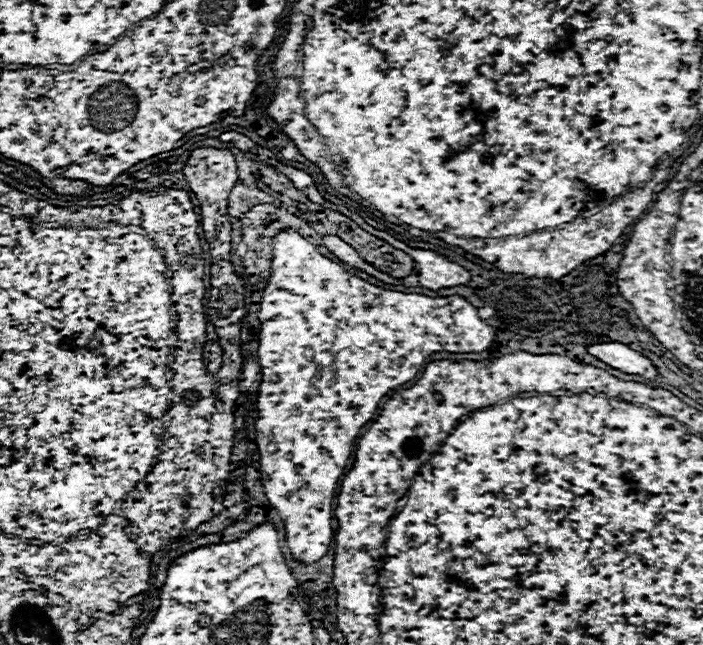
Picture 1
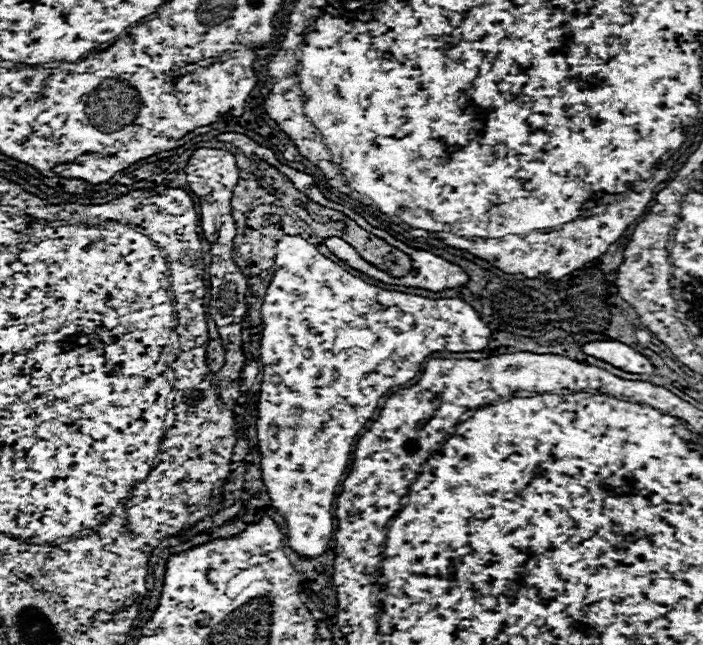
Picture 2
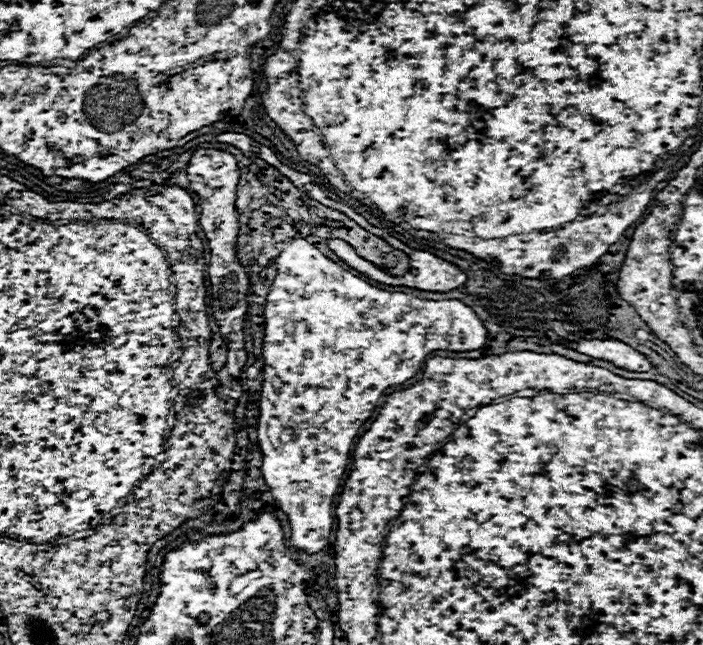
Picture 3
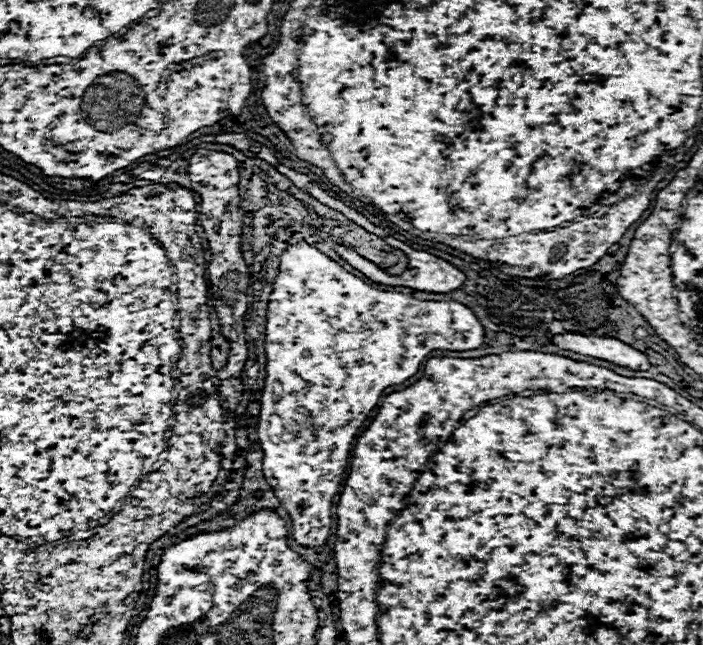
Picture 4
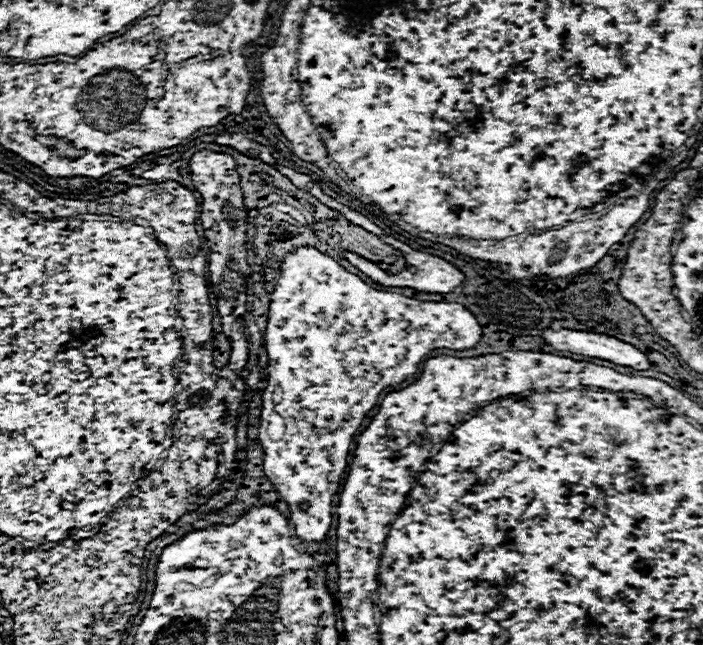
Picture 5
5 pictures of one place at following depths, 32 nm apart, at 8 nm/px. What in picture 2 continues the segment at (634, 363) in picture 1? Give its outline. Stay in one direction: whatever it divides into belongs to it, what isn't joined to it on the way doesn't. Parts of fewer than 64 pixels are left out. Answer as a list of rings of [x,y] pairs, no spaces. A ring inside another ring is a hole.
[[[600,340],[600,342],[584,342],[580,344],[582,352],[588,356],[594,356],[598,360],[604,360],[624,372],[634,374],[652,374],[654,366],[646,356],[630,348],[628,344],[622,344],[618,340]]]

